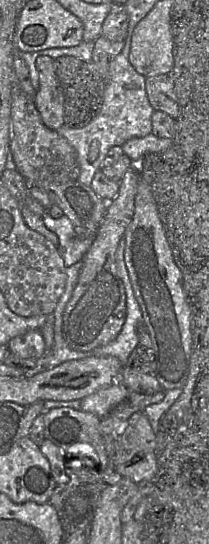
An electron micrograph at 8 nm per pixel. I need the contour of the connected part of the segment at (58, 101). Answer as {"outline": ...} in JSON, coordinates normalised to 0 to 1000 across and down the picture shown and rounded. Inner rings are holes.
{"outline":[[[191,103],[172,110],[187,164],[158,186],[220,233],[278,239],[306,230],[306,173],[268,138],[263,108]]]}

